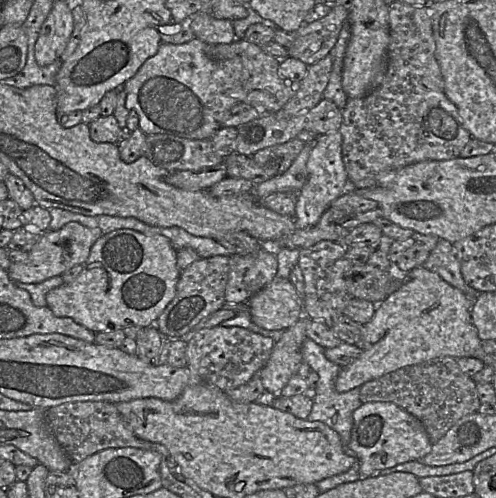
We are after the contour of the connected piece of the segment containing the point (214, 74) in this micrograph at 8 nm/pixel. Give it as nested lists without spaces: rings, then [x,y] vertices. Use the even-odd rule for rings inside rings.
[[[193,38],[192,40],[183,44],[161,43],[155,55],[148,58],[138,69],[136,74],[124,83],[123,89],[126,92],[126,107],[129,111],[134,110],[138,114],[139,128],[146,135],[166,134],[190,140],[210,140],[216,131],[221,128],[221,122],[225,118],[225,114],[228,113],[233,106],[237,105],[238,103],[242,103],[243,65],[240,58],[234,57],[232,59],[222,61],[215,60],[209,56],[210,45],[217,44],[207,44],[197,38]]]

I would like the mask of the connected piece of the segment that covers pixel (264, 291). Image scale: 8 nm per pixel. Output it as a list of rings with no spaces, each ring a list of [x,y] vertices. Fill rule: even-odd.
[[[275,277],[245,304],[252,321],[266,330],[286,330],[303,316],[303,299],[288,278]]]

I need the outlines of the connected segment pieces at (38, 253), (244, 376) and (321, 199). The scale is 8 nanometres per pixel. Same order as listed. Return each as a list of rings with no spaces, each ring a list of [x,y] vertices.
[[[69,222],[57,231],[47,230],[28,252],[24,262],[11,263],[7,270],[14,282],[41,283],[54,276],[61,276],[75,265],[84,264],[94,243],[103,235],[100,228],[88,228],[78,222]]]
[[[242,327],[195,330],[187,342],[187,366],[201,382],[229,391],[247,383],[265,365],[275,342],[272,338]]]
[[[339,130],[317,135],[315,145],[306,163],[307,180],[297,195],[295,225],[299,229],[315,226],[332,201],[343,195],[343,187],[349,180],[342,158],[342,134]]]

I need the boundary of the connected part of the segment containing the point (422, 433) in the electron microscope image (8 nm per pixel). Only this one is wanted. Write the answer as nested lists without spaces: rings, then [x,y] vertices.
[[[392,402],[364,403],[353,412],[349,448],[357,453],[361,478],[398,464],[419,460],[432,450],[432,445],[423,423]]]

